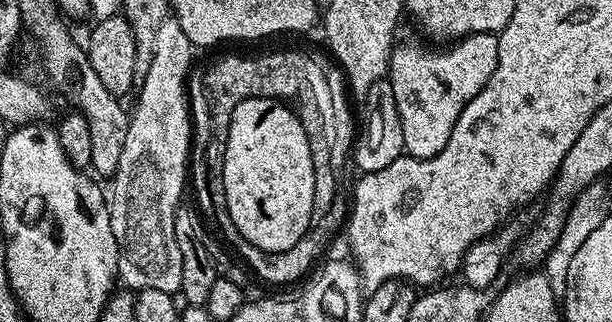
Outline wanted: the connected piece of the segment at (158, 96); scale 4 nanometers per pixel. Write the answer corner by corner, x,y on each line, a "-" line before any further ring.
167,19
160,23
156,43
152,43
148,75
140,82
138,102
130,113
120,167
116,167
112,178
114,190
108,193
112,235
116,235
118,244
118,277
130,291
151,289
177,294
182,287
180,247
176,247
176,211
183,204
182,188
188,185
186,160
190,157
190,109
186,106
186,76
190,73
190,52
190,40
178,21

